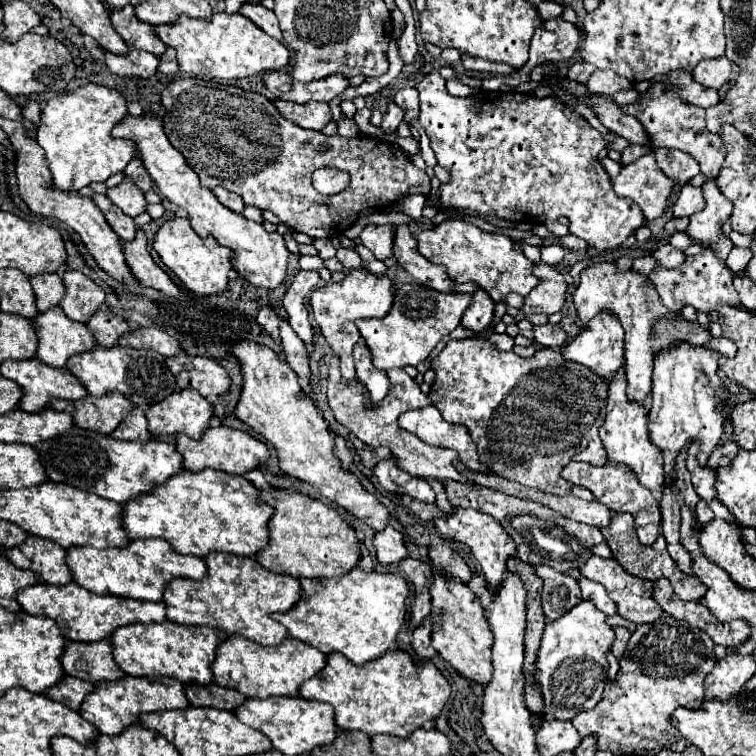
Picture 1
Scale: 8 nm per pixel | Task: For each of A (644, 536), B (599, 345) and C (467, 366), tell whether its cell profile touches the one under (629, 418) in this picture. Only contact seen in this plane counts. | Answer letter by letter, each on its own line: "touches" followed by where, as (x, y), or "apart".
A: touches (636, 476)
B: touches (615, 371)
C: touches (602, 423)

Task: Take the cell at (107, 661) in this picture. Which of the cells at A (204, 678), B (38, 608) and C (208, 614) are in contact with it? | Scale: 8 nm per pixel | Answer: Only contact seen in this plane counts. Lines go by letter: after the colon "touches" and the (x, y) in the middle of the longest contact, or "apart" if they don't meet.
A: touches (115, 660)
B: touches (88, 641)
C: apart

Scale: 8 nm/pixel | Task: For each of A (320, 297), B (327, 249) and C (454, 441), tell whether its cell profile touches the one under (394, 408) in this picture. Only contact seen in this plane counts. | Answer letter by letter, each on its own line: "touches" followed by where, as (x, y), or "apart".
A: touches (340, 370)
B: apart
C: touches (422, 439)

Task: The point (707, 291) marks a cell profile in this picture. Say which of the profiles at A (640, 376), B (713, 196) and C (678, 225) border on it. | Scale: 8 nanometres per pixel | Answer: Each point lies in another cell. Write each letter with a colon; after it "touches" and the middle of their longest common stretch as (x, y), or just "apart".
A: touches (658, 294)
B: touches (715, 253)
C: apart

